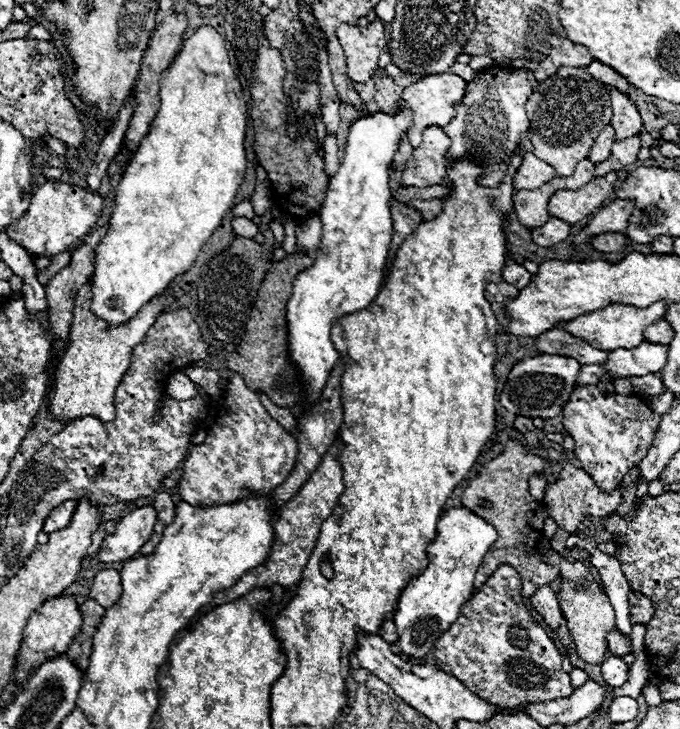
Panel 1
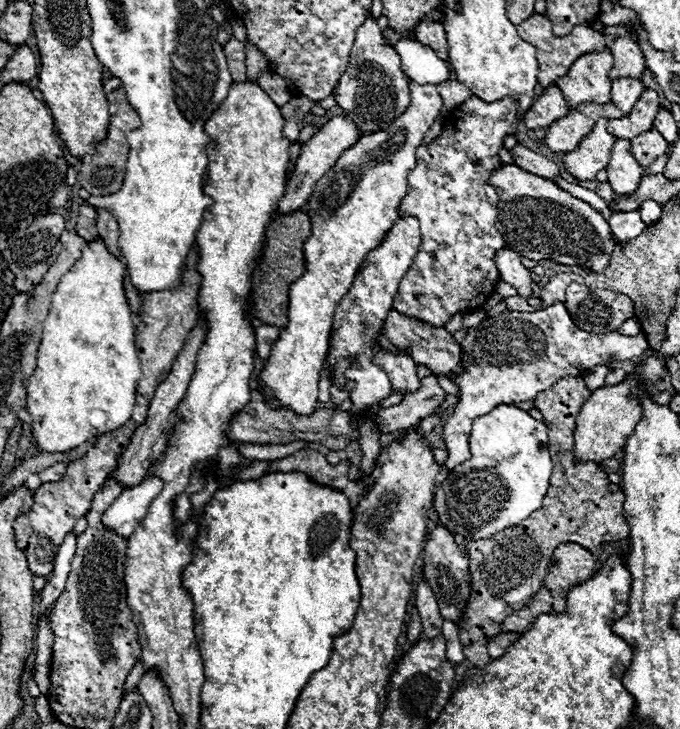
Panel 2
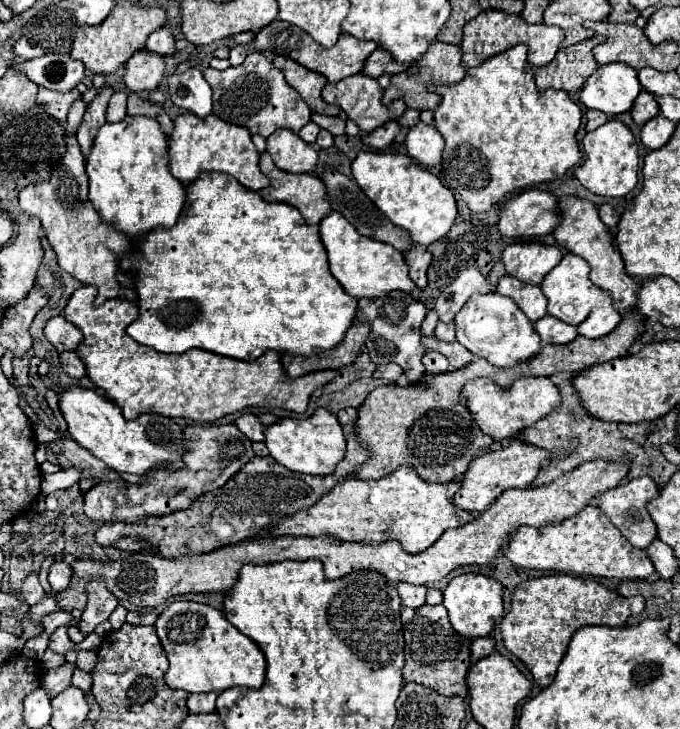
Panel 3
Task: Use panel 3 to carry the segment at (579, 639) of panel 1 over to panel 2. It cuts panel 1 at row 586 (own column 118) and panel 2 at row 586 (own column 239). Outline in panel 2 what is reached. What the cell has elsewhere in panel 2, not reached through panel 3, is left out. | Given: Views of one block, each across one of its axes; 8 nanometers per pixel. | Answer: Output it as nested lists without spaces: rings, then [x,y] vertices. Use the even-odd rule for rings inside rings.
[[[572,542],[560,544],[552,554],[548,576],[542,582],[552,594],[554,612],[566,612],[568,590],[592,578],[594,572],[594,558],[586,548]]]

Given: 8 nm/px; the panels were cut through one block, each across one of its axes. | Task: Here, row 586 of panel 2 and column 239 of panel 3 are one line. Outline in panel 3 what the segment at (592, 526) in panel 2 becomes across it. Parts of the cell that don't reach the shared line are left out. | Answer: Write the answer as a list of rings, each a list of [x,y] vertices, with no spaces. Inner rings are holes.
[[[350,432],[348,438],[350,440],[346,446],[346,454],[338,462],[340,470],[336,470],[334,474],[328,474],[328,476],[296,474],[296,472],[290,472],[288,468],[282,468],[282,464],[272,460],[272,456],[266,456],[266,458],[254,456],[222,488],[200,496],[200,500],[196,500],[192,508],[178,510],[166,516],[142,518],[132,524],[106,522],[96,532],[96,542],[104,548],[112,548],[122,536],[138,536],[138,538],[150,540],[154,544],[154,552],[164,558],[170,558],[170,556],[178,558],[186,554],[206,554],[220,546],[242,542],[248,536],[254,536],[260,530],[280,522],[284,516],[292,516],[298,510],[314,506],[338,480],[350,476],[350,472],[356,466],[364,464],[368,458],[368,452],[358,444],[354,432]]]

